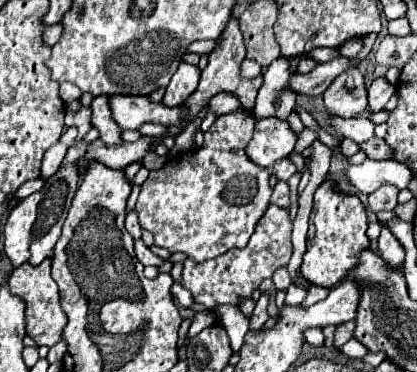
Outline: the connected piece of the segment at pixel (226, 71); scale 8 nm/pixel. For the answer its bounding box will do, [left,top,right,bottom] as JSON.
[166,18,262,138]

